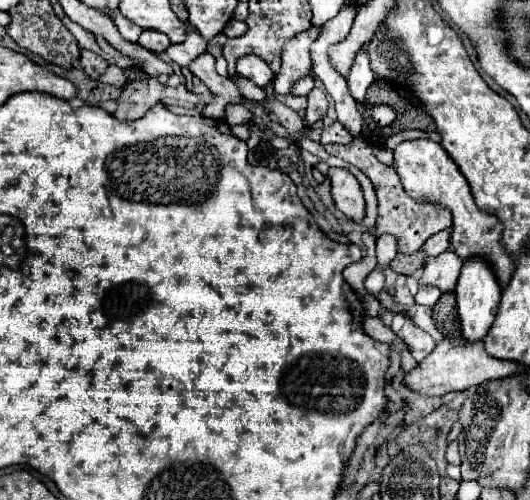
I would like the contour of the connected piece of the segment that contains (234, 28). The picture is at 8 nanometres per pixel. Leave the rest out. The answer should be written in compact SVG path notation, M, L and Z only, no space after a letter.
M230 20L230 22L228 22L228 26L224 28L224 34L226 34L228 38L236 38L236 36L242 36L242 34L246 34L246 30L248 30L248 24L246 24L246 22Z

